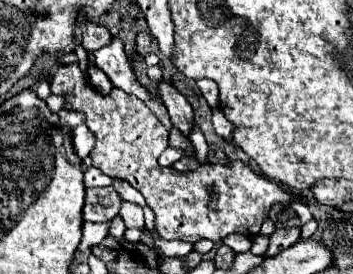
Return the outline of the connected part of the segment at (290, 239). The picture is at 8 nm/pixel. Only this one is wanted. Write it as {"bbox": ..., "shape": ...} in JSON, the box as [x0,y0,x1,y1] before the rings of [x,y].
{"bbox":[263,230,299,258],"shape":[[[275,230],[271,234],[271,238],[269,238],[269,248],[263,254],[263,258],[269,258],[269,256],[279,254],[281,250],[293,246],[297,240],[299,240],[299,230]]]}

